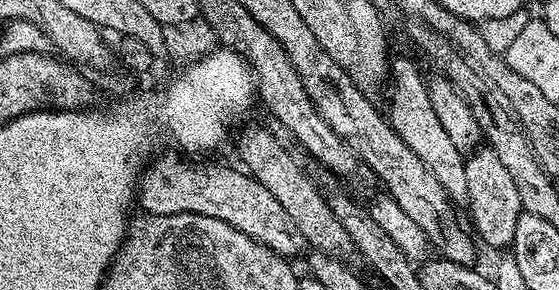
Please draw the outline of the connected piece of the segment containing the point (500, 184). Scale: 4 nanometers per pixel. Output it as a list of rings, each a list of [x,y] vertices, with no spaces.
[[[481,147],[468,154],[465,157],[465,170],[469,192],[467,206],[469,205],[469,217],[473,220],[472,232],[479,241],[481,236],[482,246],[485,244],[493,249],[508,250],[515,239],[515,223],[519,223],[519,215],[523,211],[519,199],[519,187],[515,187],[511,171],[507,171],[507,167],[499,163],[499,155],[495,155],[492,147]]]

